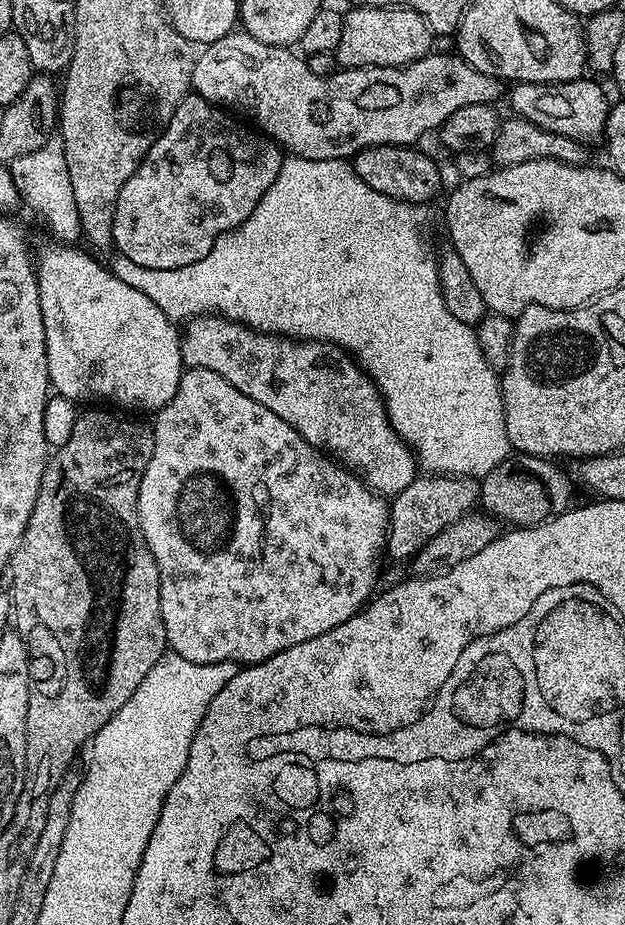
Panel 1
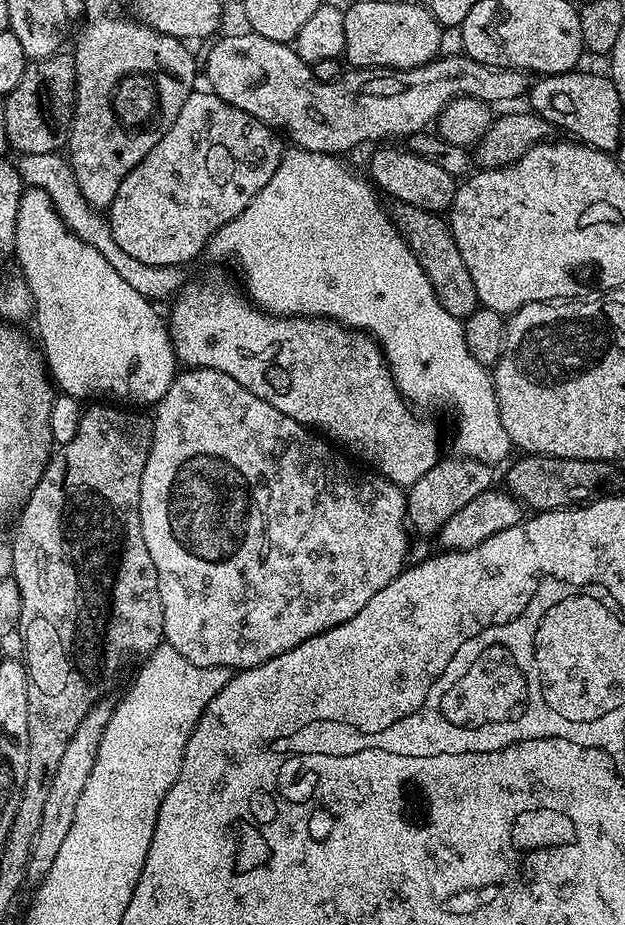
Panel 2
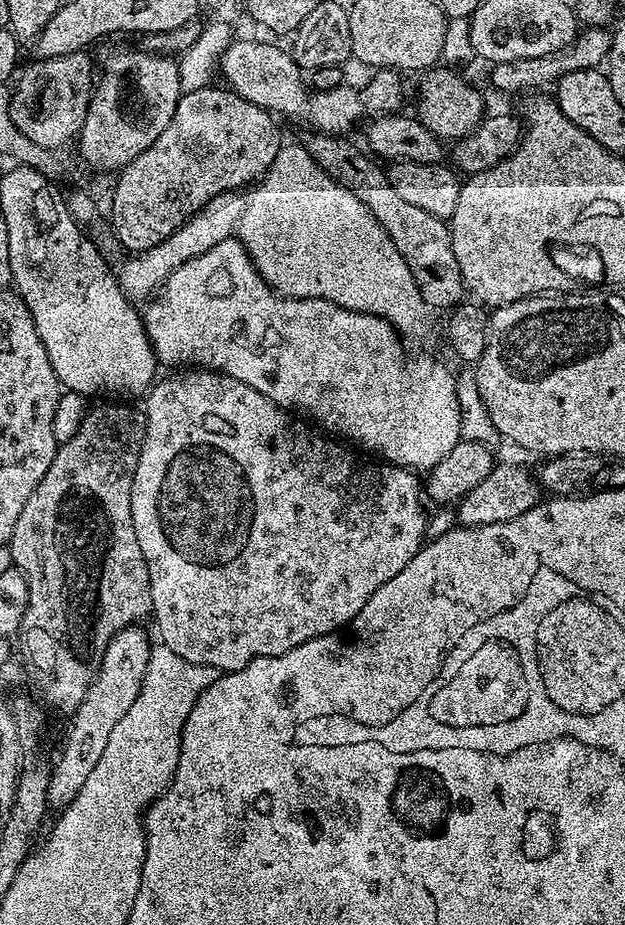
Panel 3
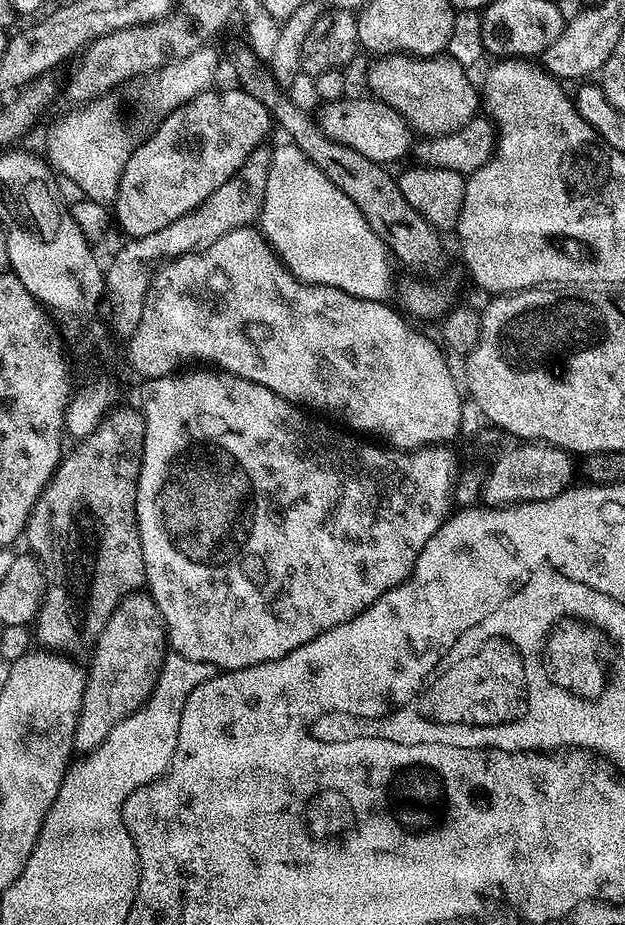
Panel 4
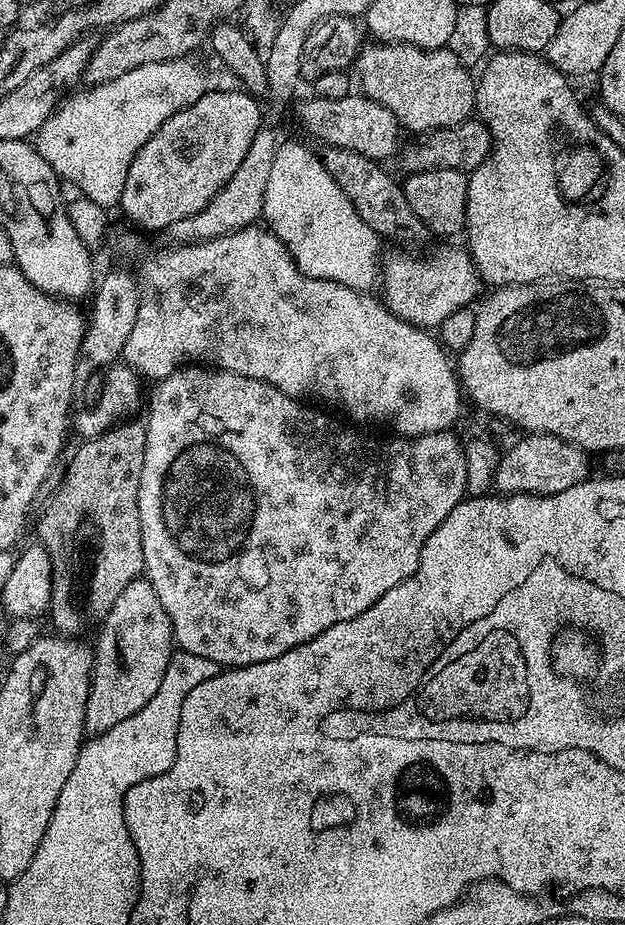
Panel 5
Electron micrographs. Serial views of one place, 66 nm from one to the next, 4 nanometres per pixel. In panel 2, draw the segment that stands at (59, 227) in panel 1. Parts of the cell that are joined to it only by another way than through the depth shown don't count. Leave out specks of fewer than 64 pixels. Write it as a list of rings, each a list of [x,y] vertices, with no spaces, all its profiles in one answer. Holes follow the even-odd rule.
[[[59,153],[42,155],[23,155],[18,162],[21,181],[33,188],[40,188],[50,194],[51,201],[54,202],[55,209],[63,222],[80,240],[90,246],[94,246],[100,254],[104,252],[122,252],[122,246],[118,245],[113,236],[111,223],[97,209],[92,208],[86,198],[82,195],[82,190],[78,187],[77,176],[72,170],[72,165]]]

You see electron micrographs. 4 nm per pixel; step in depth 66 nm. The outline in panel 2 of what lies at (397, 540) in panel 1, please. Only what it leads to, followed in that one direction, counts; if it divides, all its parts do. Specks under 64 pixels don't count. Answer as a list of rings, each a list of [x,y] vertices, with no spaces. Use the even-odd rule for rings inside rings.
[[[446,456],[438,460],[418,482],[407,489],[408,520],[415,533],[416,531],[422,534],[432,533],[432,535],[437,533],[450,520],[451,515],[462,510],[471,499],[493,485],[495,471],[491,465],[472,457],[453,457]]]

